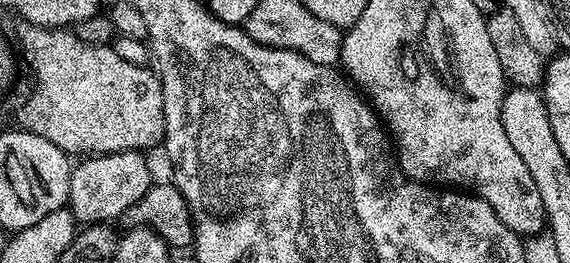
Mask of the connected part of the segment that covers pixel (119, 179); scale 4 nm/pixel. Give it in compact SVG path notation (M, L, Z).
M134 149L88 155L81 161L84 162L72 171L67 204L80 223L112 223L115 217L116 220L123 218L126 210L134 207L134 203L140 201L154 184L145 154Z

